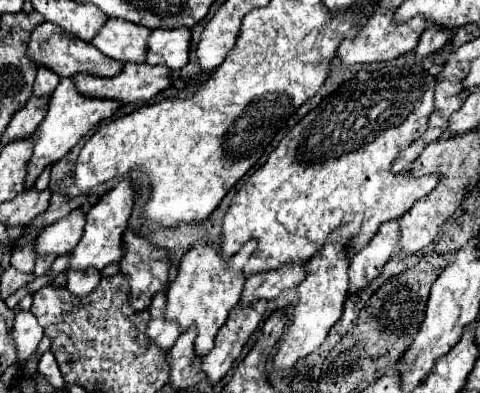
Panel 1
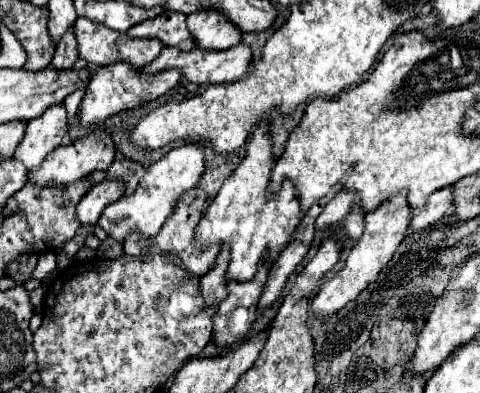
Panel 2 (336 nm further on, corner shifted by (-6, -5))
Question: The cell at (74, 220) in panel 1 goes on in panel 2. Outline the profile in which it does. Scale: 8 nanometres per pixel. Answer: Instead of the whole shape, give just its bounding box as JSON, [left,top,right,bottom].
[76,179,124,225]

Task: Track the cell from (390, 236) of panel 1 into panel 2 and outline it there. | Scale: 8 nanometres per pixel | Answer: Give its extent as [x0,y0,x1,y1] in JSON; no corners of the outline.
[408,187,454,233]

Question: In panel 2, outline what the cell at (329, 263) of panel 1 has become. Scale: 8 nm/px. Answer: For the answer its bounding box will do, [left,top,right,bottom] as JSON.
[312,191,412,317]

